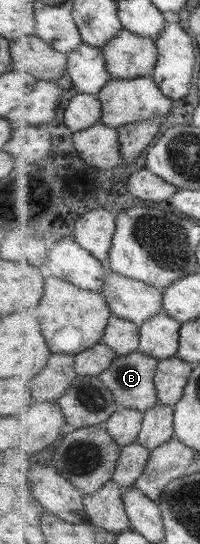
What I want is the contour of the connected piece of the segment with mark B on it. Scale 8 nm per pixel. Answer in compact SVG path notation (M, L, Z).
M136 351L117 356L99 378L115 395L118 407L145 413L159 405L155 386L155 369L158 366L158 358Z

